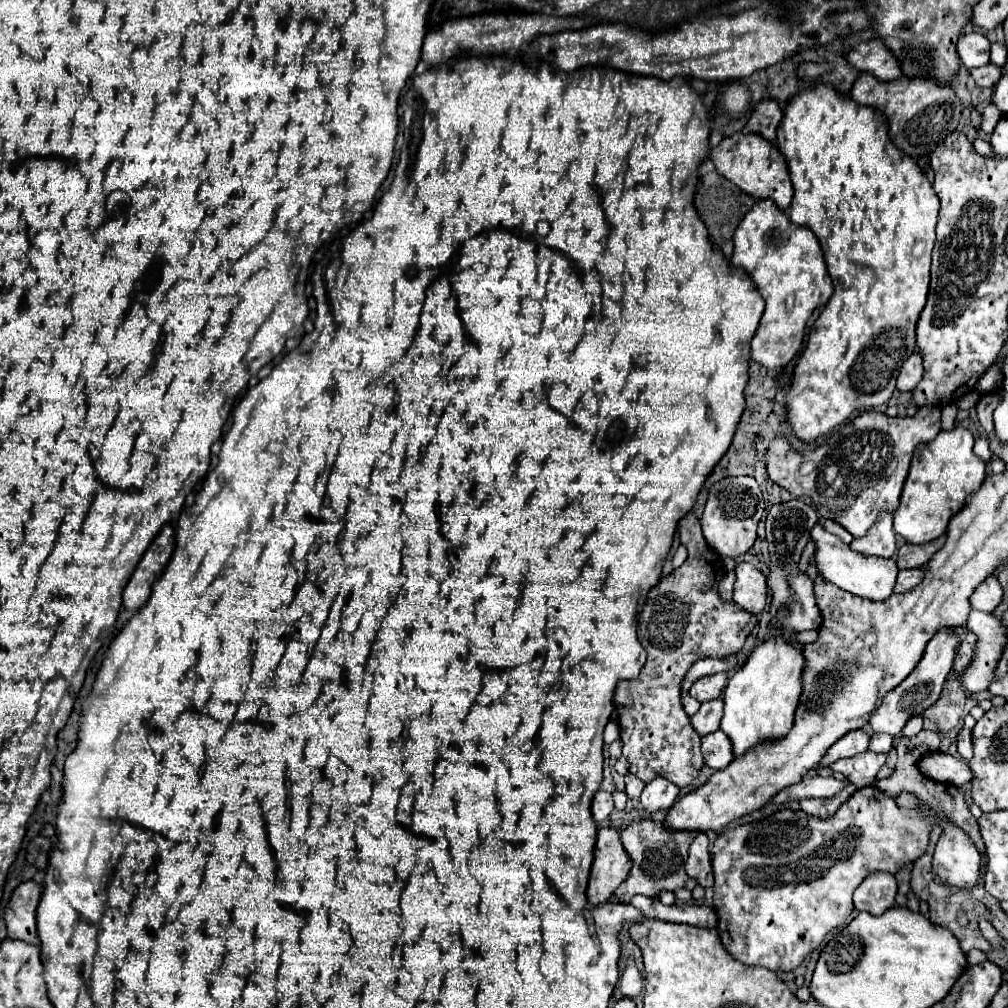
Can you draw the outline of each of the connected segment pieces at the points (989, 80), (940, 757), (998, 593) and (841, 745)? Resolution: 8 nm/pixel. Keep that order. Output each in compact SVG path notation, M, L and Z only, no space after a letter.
M986 64L986 66L978 66L978 68L972 68L972 78L978 86L982 88L992 88L1000 76L1002 76L1002 68L996 66L996 64Z
M942 752L924 756L918 762L918 766L920 766L920 770L924 770L924 774L928 774L928 778L934 778L938 782L950 782L956 786L968 784L974 778L968 762L958 760L950 754L942 754Z
M990 576L986 578L972 594L970 598L970 604L974 610L980 610L980 612L992 612L1004 598L1004 590L998 582L996 576Z
M852 730L852 734L846 734L844 738L840 738L840 742L830 746L830 750L824 754L824 758L820 760L818 766L826 768L840 758L852 758L860 752L866 752L868 750L868 740L870 740L870 736L864 730Z

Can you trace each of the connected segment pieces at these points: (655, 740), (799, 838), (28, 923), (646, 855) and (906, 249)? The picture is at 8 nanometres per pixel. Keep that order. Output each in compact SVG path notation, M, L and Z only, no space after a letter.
M686 514L680 520L680 542L688 548L686 562L676 568L668 578L662 578L660 584L648 592L644 610L638 618L638 640L646 648L648 660L636 680L618 682L614 706L620 716L620 740L624 744L624 758L630 762L630 774L638 776L646 784L662 776L674 782L678 788L686 788L698 778L698 772L704 766L704 758L700 752L700 736L692 730L690 718L680 702L680 682L698 658L728 658L730 654L738 654L744 646L746 636L752 632L758 620L754 614L742 610L736 602L726 602L720 598L718 582L724 578L726 570L722 566L722 558L714 558L712 562L706 560L706 552L710 552L710 548L702 536L700 522L694 514Z
M868 786L868 788L860 788L856 794L852 794L840 808L834 816L822 820L822 818L814 818L814 816L808 816L804 814L802 810L792 810L792 808L784 808L784 810L778 810L774 814L770 814L768 818L764 818L762 822L752 822L752 824L744 824L744 826L738 826L738 828L730 828L730 830L724 830L720 834L720 838L716 838L710 854L712 854L712 872L714 872L714 910L718 914L718 934L720 934L720 940L724 944L724 948L732 954L732 958L740 960L742 964L748 964L748 966L764 966L768 970L774 970L774 972L788 972L788 970L794 970L802 964L802 960L814 950L820 946L820 942L824 940L824 936L844 924L850 914L854 912L854 906L852 906L852 892L856 890L856 886L872 872L898 872L904 864L910 864L914 860L918 860L924 852L926 852L926 846L928 846L928 832L930 832L930 820L932 820L934 814L924 814L924 810L920 810L918 802L916 802L916 796L910 796L910 794L902 794L900 798L888 798L884 792L880 792L876 786Z
M34 880L22 882L14 890L4 912L8 938L40 946L40 938L36 932L36 908L40 896L42 896L42 886L36 884Z
M640 820L632 822L624 830L620 830L620 840L626 850L626 854L632 860L630 874L624 884L616 888L616 898L620 902L630 902L632 896L642 894L650 898L658 898L660 892L670 890L674 892L676 888L688 888L692 890L696 886L696 880L692 880L684 872L684 862L688 858L688 848L694 840L692 830L668 830L664 822L654 822L654 820Z
M818 84L812 90L804 90L800 94L796 94L788 106L784 108L784 118L778 126L778 148L784 154L788 168L790 168L790 178L794 184L794 200L790 206L790 218L796 224L806 224L808 228L814 230L820 248L824 252L824 260L828 266L828 272L834 280L834 294L828 300L826 308L822 310L820 318L814 324L814 330L810 332L808 338L808 346L802 352L802 358L798 360L798 366L794 370L794 380L792 380L792 388L788 392L788 420L796 432L798 438L802 438L804 442L812 442L814 438L818 438L820 434L830 432L830 428L840 426L840 422L846 422L846 418L858 410L866 410L866 406L882 406L892 398L892 392L896 390L896 376L904 364L904 360L916 350L916 322L920 318L920 312L926 304L926 296L928 296L928 284L930 284L930 254L934 248L934 228L936 228L936 220L938 220L938 196L932 188L932 184L928 182L928 178L924 176L924 172L920 170L918 162L904 154L902 150L898 150L892 140L888 138L888 122L886 116L880 110L874 110L872 106L864 106L854 102L848 96L842 96L840 92L836 92L830 84Z

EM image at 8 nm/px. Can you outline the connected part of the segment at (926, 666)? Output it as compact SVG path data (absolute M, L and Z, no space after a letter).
M954 628L952 630L942 630L938 632L930 644L926 646L926 652L922 656L922 660L918 662L918 666L908 674L908 678L904 678L900 682L900 686L892 688L884 700L882 700L882 706L872 714L868 726L874 734L890 734L890 736L896 736L902 732L904 724L916 716L916 714L922 714L928 706L932 706L938 698L940 698L940 692L942 692L942 686L944 686L944 680L952 668L952 660L954 660L954 654L956 654L956 648L960 644L960 638L954 634Z

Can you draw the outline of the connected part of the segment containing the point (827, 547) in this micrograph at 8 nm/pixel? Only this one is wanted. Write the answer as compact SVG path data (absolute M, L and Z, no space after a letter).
M819 522L810 530L810 540L816 544L814 562L816 562L818 574L826 582L838 586L844 592L848 590L854 596L862 596L870 600L884 600L892 594L892 588L896 584L896 574L898 574L898 566L894 560L860 558L860 554L852 554L850 546L846 546L838 536L826 532Z

